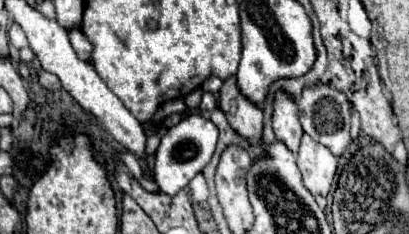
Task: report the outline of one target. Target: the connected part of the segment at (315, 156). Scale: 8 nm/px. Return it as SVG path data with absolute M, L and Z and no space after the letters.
M308 134L302 136L302 144L298 150L298 168L304 178L304 186L316 196L326 196L332 186L332 178L336 174L338 158L322 144L314 142Z

